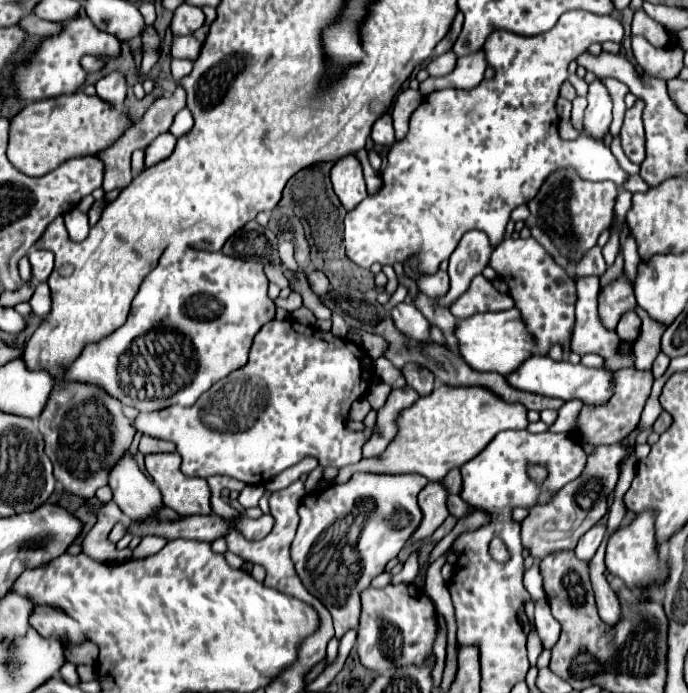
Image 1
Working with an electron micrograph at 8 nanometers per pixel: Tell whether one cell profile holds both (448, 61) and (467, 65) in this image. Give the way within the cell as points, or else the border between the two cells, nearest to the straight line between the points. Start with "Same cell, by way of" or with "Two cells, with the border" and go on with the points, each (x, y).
Two cells, with the border (429, 76), (440, 77), (445, 76), (450, 72), (453, 72), (457, 64), (457, 58)

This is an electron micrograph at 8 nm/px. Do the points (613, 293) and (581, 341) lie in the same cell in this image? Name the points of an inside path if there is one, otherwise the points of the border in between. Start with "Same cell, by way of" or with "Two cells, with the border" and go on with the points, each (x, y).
Two cells, with the border (601, 290), (601, 292), (599, 293), (598, 300), (600, 320), (609, 331), (616, 330)

